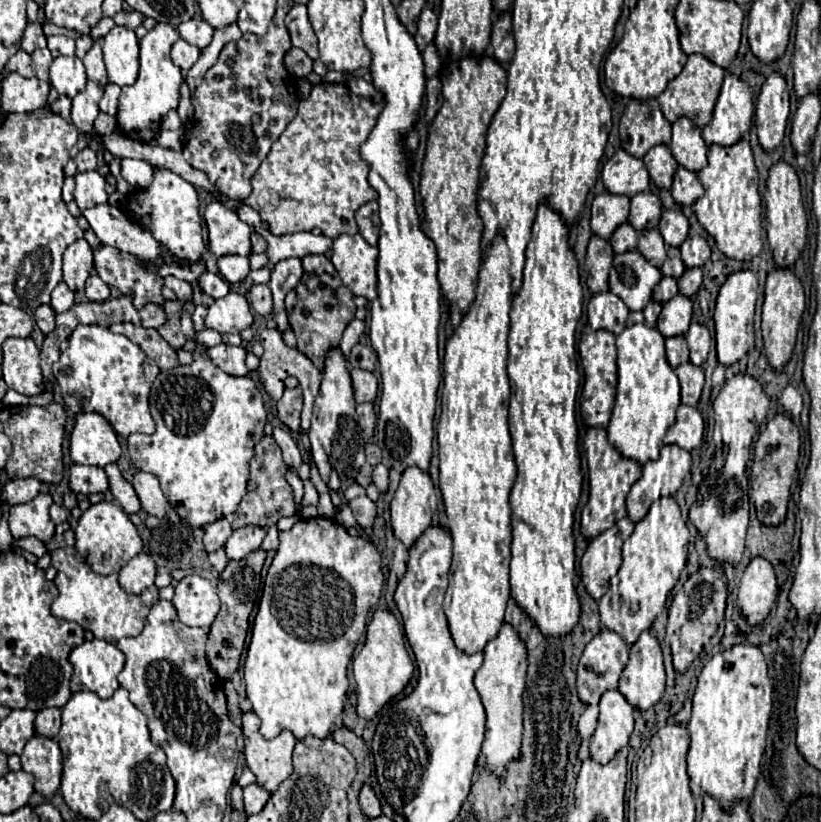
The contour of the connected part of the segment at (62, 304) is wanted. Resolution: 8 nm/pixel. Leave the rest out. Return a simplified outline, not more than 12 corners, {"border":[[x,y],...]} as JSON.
{"border":[[64,281],[52,291],[50,307],[64,313],[74,305],[74,293]]}

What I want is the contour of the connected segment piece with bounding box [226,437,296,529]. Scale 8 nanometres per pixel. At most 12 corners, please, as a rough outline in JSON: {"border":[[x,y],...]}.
{"border":[[272,437],[250,463],[248,493],[226,515],[234,529],[294,515],[286,463]]}

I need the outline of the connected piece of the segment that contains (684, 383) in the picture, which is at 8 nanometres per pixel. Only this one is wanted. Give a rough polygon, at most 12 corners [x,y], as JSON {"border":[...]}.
{"border":[[692,363],[676,367],[682,403],[700,401],[704,369]]}

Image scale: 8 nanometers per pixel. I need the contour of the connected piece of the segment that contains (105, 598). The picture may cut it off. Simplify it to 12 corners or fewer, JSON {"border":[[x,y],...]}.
{"border":[[74,547],[52,551],[52,615],[116,643],[140,635],[158,587],[128,595]]}

